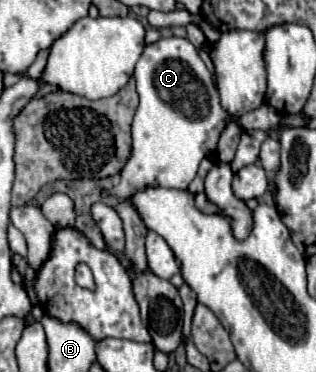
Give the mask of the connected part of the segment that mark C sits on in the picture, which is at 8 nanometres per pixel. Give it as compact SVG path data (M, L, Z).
M160 37L156 43L146 45L142 57L134 69L136 91L140 95L140 105L136 109L132 121L132 155L122 169L122 181L118 187L110 191L102 191L102 197L114 195L122 201L130 201L138 191L146 187L170 187L170 189L186 189L190 181L196 177L198 163L214 155L216 143L224 127L232 121L232 117L220 107L218 89L212 81L212 73L204 65L198 55L198 49L182 37Z

